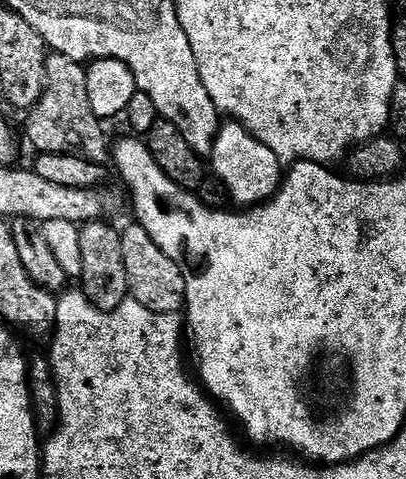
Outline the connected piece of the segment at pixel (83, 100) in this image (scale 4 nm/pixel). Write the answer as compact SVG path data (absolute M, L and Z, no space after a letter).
M50 53L46 62L47 86L42 98L28 111L25 128L30 144L39 154L68 152L104 165L111 156L111 144L101 120L93 114L89 101L86 67L75 59Z

